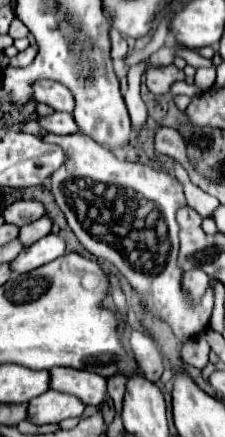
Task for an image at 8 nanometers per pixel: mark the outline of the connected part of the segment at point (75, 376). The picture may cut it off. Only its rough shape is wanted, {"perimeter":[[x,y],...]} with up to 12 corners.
{"perimeter":[[53,367],[51,389],[99,407],[107,379],[83,369]]}

